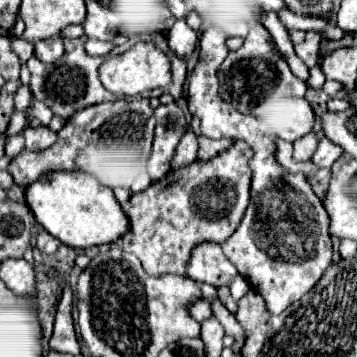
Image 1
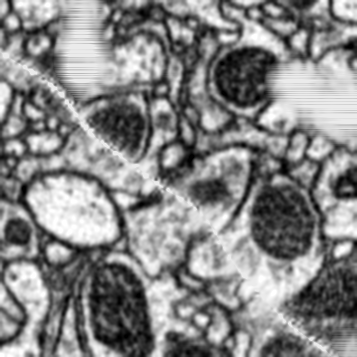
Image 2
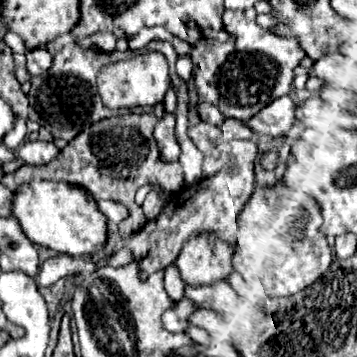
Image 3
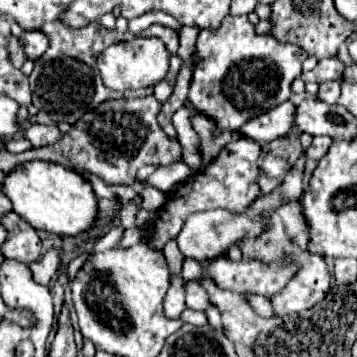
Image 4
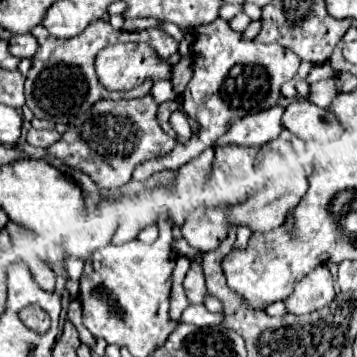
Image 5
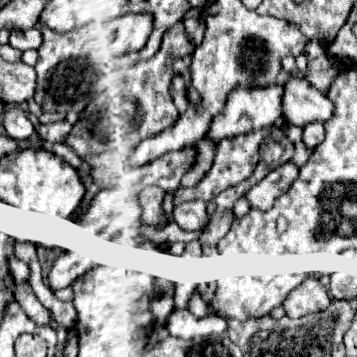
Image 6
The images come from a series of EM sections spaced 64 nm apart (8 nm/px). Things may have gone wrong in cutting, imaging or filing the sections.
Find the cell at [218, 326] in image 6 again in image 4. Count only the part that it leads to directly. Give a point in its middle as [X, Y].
[196, 318]

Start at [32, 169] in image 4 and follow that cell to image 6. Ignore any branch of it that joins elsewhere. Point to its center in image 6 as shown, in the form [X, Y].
[33, 182]

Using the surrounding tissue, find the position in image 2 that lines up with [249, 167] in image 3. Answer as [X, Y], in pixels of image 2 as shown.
[249, 166]

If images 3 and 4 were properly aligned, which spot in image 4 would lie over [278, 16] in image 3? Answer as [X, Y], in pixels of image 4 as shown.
[283, 20]

